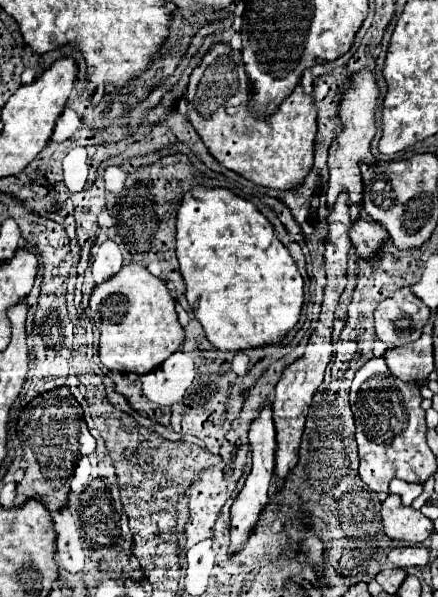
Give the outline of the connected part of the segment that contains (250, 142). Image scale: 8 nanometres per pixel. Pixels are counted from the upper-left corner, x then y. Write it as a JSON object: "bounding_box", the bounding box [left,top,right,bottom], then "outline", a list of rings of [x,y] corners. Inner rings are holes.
{"bounding_box":[187,43,317,189],"outline":[[[215,43],[199,63],[199,67],[193,69],[189,75],[189,87],[187,87],[187,109],[189,109],[189,121],[195,127],[195,131],[201,135],[203,143],[211,151],[211,155],[227,169],[243,175],[245,179],[253,181],[261,187],[271,189],[293,189],[299,187],[305,175],[309,173],[313,165],[313,141],[317,133],[317,111],[315,101],[311,95],[303,91],[303,85],[297,85],[293,93],[277,107],[271,115],[255,115],[249,109],[251,101],[251,83],[245,73],[245,63],[241,59],[241,51],[235,51],[229,43]]]}

